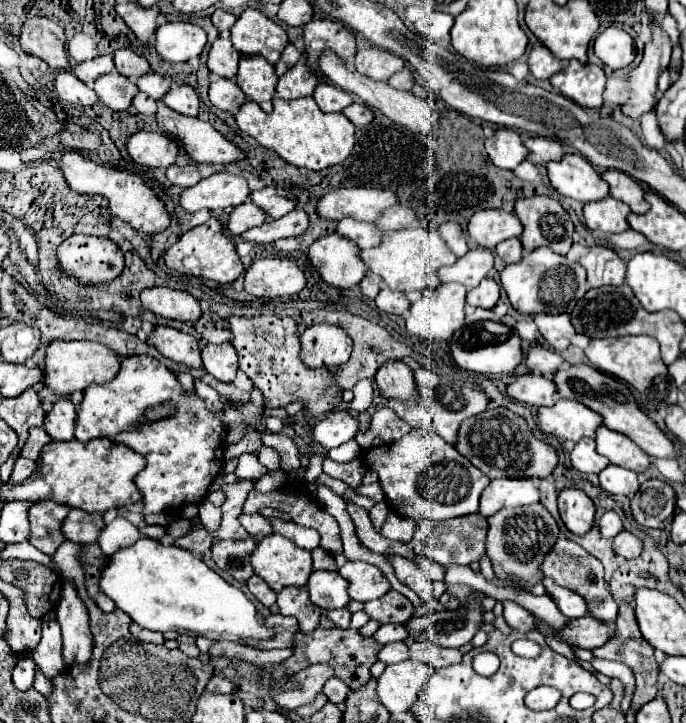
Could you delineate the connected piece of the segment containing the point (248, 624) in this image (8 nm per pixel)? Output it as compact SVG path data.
M140 537L132 547L120 549L110 557L100 579L100 589L116 603L118 609L122 609L142 629L160 633L178 631L180 635L208 637L212 641L232 641L232 643L244 643L240 639L266 641L274 639L276 635L274 629L266 627L262 617L258 617L254 603L240 589L232 587L218 573L214 573L200 557L176 545L164 545L148 537Z

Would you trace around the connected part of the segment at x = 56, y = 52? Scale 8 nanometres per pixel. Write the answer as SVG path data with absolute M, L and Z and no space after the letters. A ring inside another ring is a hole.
M32 17L24 23L20 33L22 51L46 61L52 69L68 69L70 61L64 51L64 29L48 17Z

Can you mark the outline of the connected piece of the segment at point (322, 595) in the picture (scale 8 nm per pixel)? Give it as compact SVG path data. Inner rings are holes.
M312 571L308 579L310 601L320 609L342 609L348 605L348 583L336 571Z

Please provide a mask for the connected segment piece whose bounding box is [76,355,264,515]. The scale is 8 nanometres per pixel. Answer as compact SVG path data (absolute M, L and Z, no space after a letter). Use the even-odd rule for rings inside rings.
M130 355L122 359L120 373L112 381L84 389L76 421L76 439L90 441L108 437L146 457L146 471L136 477L136 485L144 495L144 515L180 509L184 505L198 503L222 471L224 437L230 424L242 423L248 431L258 431L262 427L264 407L254 405L252 401L225 401L224 404L224 414L221 417L214 415L214 411L206 407L204 399L196 393L186 393L176 375L154 357ZM166 401L176 407L176 415L136 427L136 421L148 407L156 407Z

